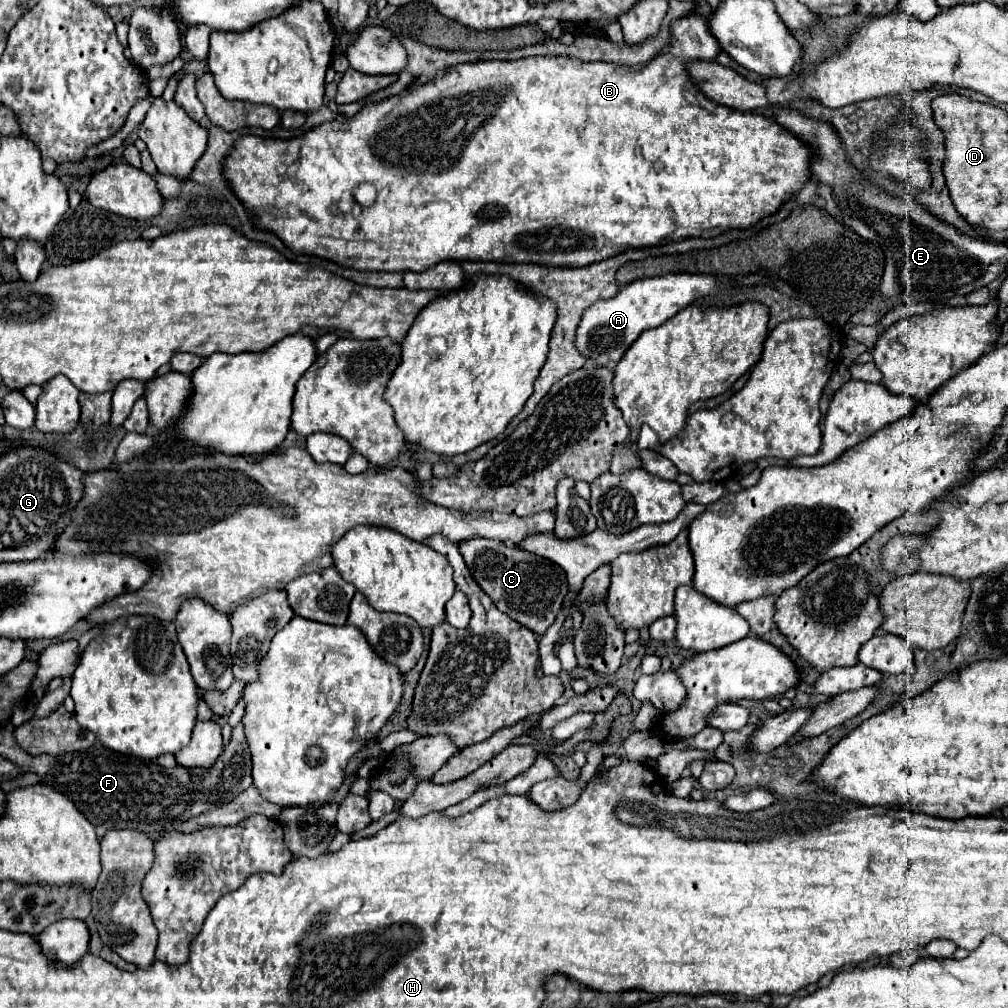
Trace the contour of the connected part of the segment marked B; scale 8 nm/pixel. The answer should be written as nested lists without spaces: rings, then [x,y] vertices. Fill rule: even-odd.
[[[692,14],[692,16],[688,16],[688,18],[684,18],[684,20],[676,20],[676,22],[674,22],[674,24],[672,24],[672,42],[670,42],[670,48],[668,48],[668,52],[664,52],[664,54],[660,54],[660,58],[656,58],[656,60],[652,60],[652,62],[648,62],[648,66],[636,66],[636,68],[634,68],[634,66],[616,66],[616,64],[606,64],[606,62],[580,62],[580,60],[574,60],[574,58],[564,58],[564,56],[558,56],[558,58],[556,58],[556,56],[534,56],[534,58],[524,58],[524,60],[514,60],[514,62],[502,62],[502,60],[492,60],[492,62],[472,62],[472,64],[464,64],[464,66],[456,66],[456,68],[452,68],[452,70],[448,70],[448,74],[444,74],[444,76],[442,76],[442,78],[438,78],[438,80],[436,80],[436,82],[426,82],[426,84],[424,84],[424,86],[418,86],[418,88],[414,88],[414,90],[410,90],[410,92],[404,92],[404,94],[398,94],[398,96],[396,96],[396,98],[388,98],[388,100],[382,100],[382,102],[376,102],[376,104],[368,104],[368,106],[364,106],[364,108],[362,108],[362,110],[360,110],[360,112],[358,112],[358,114],[356,114],[356,116],[354,116],[354,118],[350,118],[350,120],[348,120],[348,118],[338,118],[338,120],[334,120],[334,122],[324,122],[324,124],[320,124],[320,126],[316,126],[316,128],[312,128],[312,130],[308,130],[308,132],[306,132],[306,134],[302,134],[302,136],[298,136],[298,138],[292,138],[292,140],[284,140],[284,142],[282,142],[282,140],[272,140],[272,138],[258,138],[258,136],[242,136],[242,138],[240,138],[240,142],[236,142],[236,146],[234,146],[234,148],[232,148],[232,154],[230,154],[230,156],[228,156],[228,158],[226,158],[226,162],[224,162],[224,174],[226,174],[226,178],[228,178],[228,182],[232,182],[232,188],[234,188],[234,194],[236,194],[236,196],[238,196],[238,198],[240,198],[240,200],[242,200],[242,202],[244,202],[244,206],[246,206],[246,208],[248,208],[248,210],[250,210],[250,212],[252,212],[252,216],[254,216],[254,222],[256,222],[256,226],[260,226],[260,228],[266,228],[266,230],[272,230],[272,232],[274,232],[274,234],[278,234],[278,236],[280,236],[280,238],[282,238],[282,240],[284,240],[284,242],[286,242],[286,244],[288,244],[288,246],[290,246],[290,248],[292,248],[292,250],[296,250],[296,252],[300,252],[300,254],[310,254],[310,256],[318,256],[318,258],[326,258],[326,260],[334,260],[334,262],[338,262],[338,264],[342,264],[342,266],[348,266],[348,268],[356,268],[356,270],[380,270],[380,272],[408,272],[408,270],[414,270],[414,272],[424,272],[424,270],[426,270],[426,268],[430,268],[430,266],[434,266],[434,264],[438,264],[438,262],[444,262],[444,260],[454,260],[454,262],[462,262],[462,260],[482,260],[482,262],[488,262],[488,260],[492,260],[492,262],[534,262],[534,264],[546,264],[546,266],[574,266],[574,268],[576,268],[576,266],[586,266],[586,264],[594,264],[594,262],[600,262],[600,260],[606,260],[606,258],[610,258],[610,256],[616,256],[616,254],[620,254],[620,252],[624,252],[624,250],[630,250],[630,248],[646,248],[646,246],[656,246],[656,244],[664,244],[664,242],[674,242],[674,240],[682,240],[682,238],[696,238],[696,236],[700,236],[700,238],[714,238],[714,236],[718,236],[718,234],[722,234],[722,232],[726,232],[726,230],[730,230],[730,228],[748,228],[748,226],[752,226],[752,224],[756,224],[756,222],[758,222],[758,220],[760,220],[760,218],[764,218],[764,216],[770,216],[770,214],[774,214],[774,212],[776,212],[776,210],[778,210],[778,206],[780,206],[780,204],[782,204],[782,202],[784,202],[784,200],[788,200],[788,198],[790,198],[790,196],[792,196],[792,194],[796,194],[796,192],[798,192],[798,190],[800,190],[800,188],[802,188],[802,186],[804,186],[804,182],[806,182],[806,180],[808,180],[808,178],[810,178],[810,172],[808,172],[808,160],[810,160],[810,150],[808,150],[808,146],[804,146],[804,144],[802,144],[802,142],[800,142],[800,140],[798,140],[798,138],[796,138],[796,136],[794,136],[794,134],[790,134],[790,132],[788,132],[788,130],[784,130],[784,128],[782,128],[782,126],[778,126],[778,124],[776,124],[776,122],[774,122],[774,120],[772,120],[772,118],[766,118],[766,116],[762,116],[762,114],[756,114],[756,112],[738,112],[738,110],[732,110],[732,108],[726,108],[726,106],[722,106],[722,104],[716,104],[716,102],[712,102],[712,100],[708,100],[708,98],[706,98],[706,96],[704,96],[704,94],[702,94],[702,92],[700,92],[700,88],[698,88],[698,86],[696,86],[696,82],[694,82],[694,80],[692,80],[692,78],[690,78],[690,74],[688,74],[688,64],[690,64],[690,62],[692,62],[692,60],[716,60],[716,56],[718,56],[718,54],[720,54],[720,44],[718,44],[718,40],[716,40],[716,38],[714,38],[714,34],[712,34],[712,32],[710,32],[710,28],[708,28],[708,22],[706,22],[706,20],[704,20],[704,18],[702,18],[702,16],[698,16],[698,14]],[[468,116],[490,116],[490,118],[488,118],[488,120],[486,120],[486,122],[484,122],[484,124],[482,124],[482,126],[478,126],[478,128],[474,128],[474,130],[472,130],[472,128],[466,128],[466,122],[464,122],[464,120],[466,120],[466,118],[468,118]],[[364,182],[368,182],[368,184],[372,184],[372,186],[374,186],[374,188],[376,188],[376,192],[378,192],[378,196],[376,196],[376,200],[374,200],[374,204],[372,204],[372,206],[364,206],[364,208],[360,208],[360,206],[358,206],[358,202],[356,202],[356,200],[354,200],[354,190],[356,190],[356,188],[358,188],[358,186],[360,186],[360,184],[364,184]]]

